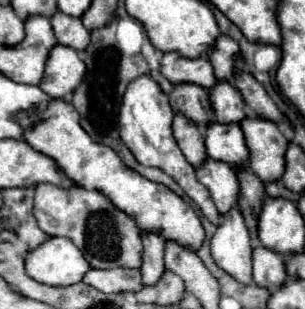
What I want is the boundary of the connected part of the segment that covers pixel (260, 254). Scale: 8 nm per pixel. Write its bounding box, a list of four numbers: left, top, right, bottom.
[252,246,286,288]

